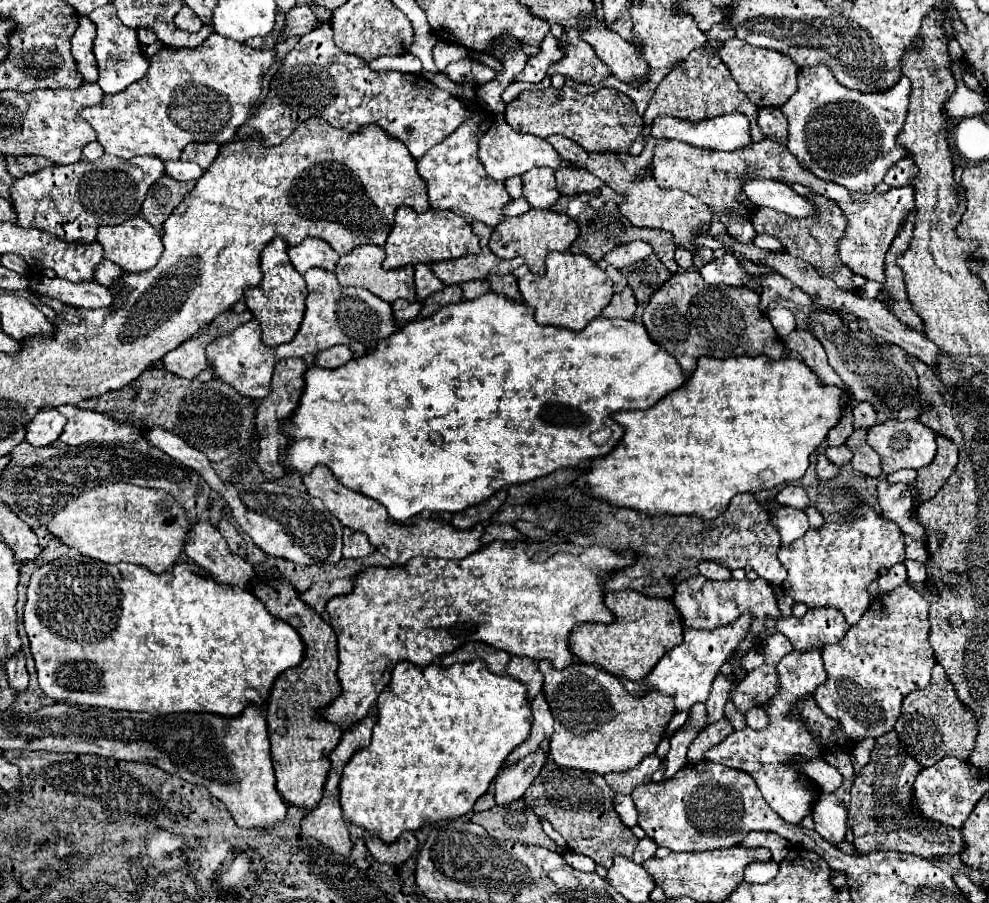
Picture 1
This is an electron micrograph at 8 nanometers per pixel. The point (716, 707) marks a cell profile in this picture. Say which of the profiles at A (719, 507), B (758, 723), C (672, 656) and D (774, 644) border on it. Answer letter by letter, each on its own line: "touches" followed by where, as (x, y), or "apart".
A: apart
B: apart
C: touches (711, 687)
D: apart

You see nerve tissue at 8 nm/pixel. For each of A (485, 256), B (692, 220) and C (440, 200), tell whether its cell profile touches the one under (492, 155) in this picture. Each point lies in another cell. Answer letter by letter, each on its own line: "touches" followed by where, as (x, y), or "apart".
A: apart
B: touches (556, 151)
C: touches (480, 159)

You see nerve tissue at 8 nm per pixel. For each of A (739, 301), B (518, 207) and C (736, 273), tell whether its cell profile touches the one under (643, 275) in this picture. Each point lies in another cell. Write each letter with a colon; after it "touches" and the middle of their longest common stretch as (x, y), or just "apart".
A: touches (659, 289)
B: apart
C: apart

